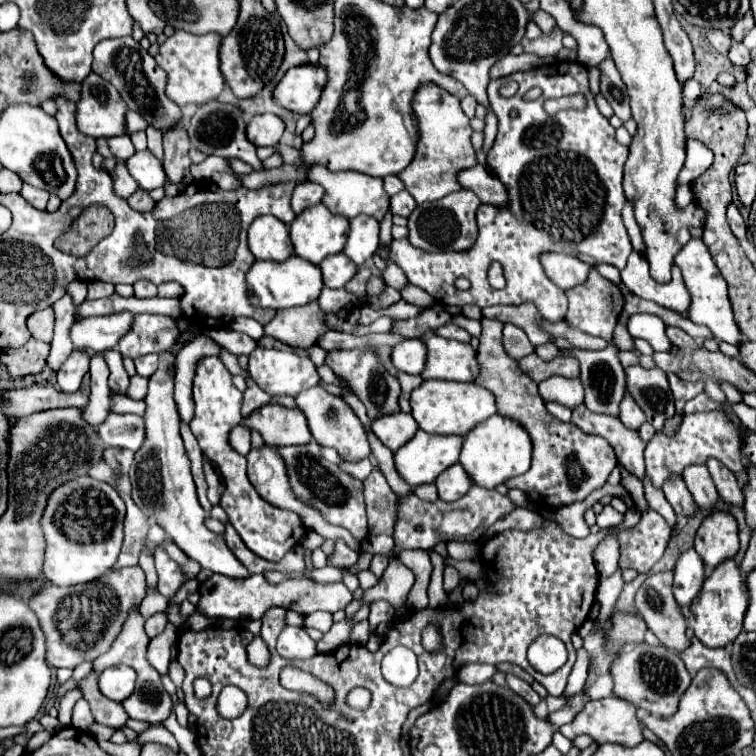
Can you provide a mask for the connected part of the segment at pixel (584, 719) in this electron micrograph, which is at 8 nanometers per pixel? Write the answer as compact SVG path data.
M608 697L600 701L588 701L586 707L574 717L572 723L566 723L560 727L560 733L566 739L574 739L578 735L590 735L598 745L602 743L616 743L622 747L634 747L644 741L640 721L636 719L636 707L620 697Z

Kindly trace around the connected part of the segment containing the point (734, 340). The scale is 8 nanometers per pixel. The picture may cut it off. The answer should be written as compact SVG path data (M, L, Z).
M690 239L676 255L676 265L680 267L680 271L684 275L684 285L692 299L690 309L688 309L688 319L696 325L708 327L716 339L732 343L732 345L740 345L744 337L734 321L732 305L728 299L728 291L726 291L726 281L722 279L718 267L714 265L708 249L704 249L704 243L700 239Z

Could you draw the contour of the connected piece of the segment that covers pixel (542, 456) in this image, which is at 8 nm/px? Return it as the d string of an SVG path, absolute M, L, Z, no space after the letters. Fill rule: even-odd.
M482 319L482 339L478 349L480 373L474 383L494 393L498 413L512 421L518 421L528 431L534 445L532 467L526 473L508 479L506 485L510 489L518 487L520 491L524 491L526 497L536 505L544 505L546 501L550 507L564 507L576 501L584 501L592 491L600 489L606 483L610 471L616 467L616 453L612 445L606 443L606 439L602 439L600 435L584 433L574 423L560 423L546 411L536 383L528 379L528 375L520 371L518 363L502 351L502 327L502 321Z

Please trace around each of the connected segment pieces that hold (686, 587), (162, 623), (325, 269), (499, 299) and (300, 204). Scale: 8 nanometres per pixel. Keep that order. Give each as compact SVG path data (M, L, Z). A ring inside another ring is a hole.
M688 549L676 563L674 569L674 597L678 607L686 613L690 603L696 599L696 595L702 589L702 583L706 579L706 569L702 559L694 549Z
M163 612L152 615L152 617L148 619L148 625L146 625L146 633L148 633L148 637L154 637L154 635L162 633L167 623L167 616Z
M342 253L328 255L328 259L324 259L324 263L320 263L320 269L322 269L324 285L332 287L332 289L344 287L358 271L358 267L352 261L348 261L348 257Z
M558 61L558 63L548 65L548 67L542 67L542 69L520 71L520 73L512 73L512 75L508 75L508 77L502 77L502 79L494 79L494 81L490 81L490 85L488 85L488 99L490 99L492 111L494 111L496 117L498 117L498 135L496 135L496 141L494 141L492 149L488 151L488 167L496 173L496 177L504 183L504 187L506 187L506 191L508 191L508 203L506 203L506 207L502 207L502 209L492 207L492 205L480 205L480 207L478 207L478 211L476 211L476 219L478 219L478 239L476 239L474 247L468 249L468 251L462 251L460 253L456 251L428 253L412 246L408 238L394 239L391 243L390 259L400 268L404 269L404 273L408 275L408 281L410 281L412 285L416 285L416 287L424 289L426 293L430 293L440 305L464 307L464 305L468 305L468 303L474 303L474 305L478 305L478 307L488 307L488 305L522 305L522 303L534 303L534 305L538 307L538 311L542 313L542 317L546 317L546 319L552 321L552 323L558 323L558 321L564 321L564 317L566 317L568 299L566 299L564 291L562 291L558 285L554 285L554 283L548 279L548 275L544 273L542 263L540 263L540 257L542 257L544 253L554 251L554 253L576 255L578 259L582 259L582 261L586 261L586 263L590 263L590 265L594 265L594 267L596 267L596 265L602 265L602 263L608 263L608 265L614 265L614 267L618 267L618 269L624 267L628 255L632 253L632 243L630 243L628 231L626 231L626 227L624 227L624 223L622 223L622 207L624 207L624 203L626 203L626 195L624 195L624 189L622 189L622 167L624 167L624 161L626 161L626 157L628 157L628 149L626 149L624 145L618 145L618 143L616 143L614 127L612 127L612 125L608 123L608 119L598 111L598 107L596 107L596 103L594 103L594 95L588 91L588 71L586 71L586 67L584 67L582 63L564 63L564 61L560 63L560 61ZM508 79L514 79L514 81L520 83L520 89L518 89L518 93L516 93L514 97L502 97L502 95L500 95L500 87L502 87ZM532 89L538 89L538 91L540 91L540 95L534 97L534 99L532 99L532 95L530 95ZM576 93L582 93L582 95L586 97L586 107L584 107L584 109L562 109L562 111L558 111L556 115L548 115L548 113L546 113L546 109L544 109L544 101L546 101L546 99L560 99L560 97L570 97L570 95L576 95ZM512 109L518 111L518 119L512 119L517 118L517 116L511 117ZM494 261L498 261L498 263L502 265L502 269L504 269L504 277L506 277L506 287L504 287L504 289L494 289L494 287L490 287L490 283L488 283L488 269L490 269L490 265L492 265ZM458 277L466 277L466 279L472 283L472 287L470 287L468 291L456 289L456 287L454 287L454 281L456 281Z
M310 181L298 183L294 189L294 195L292 195L292 211L298 215L308 207L318 205L322 201L322 197L324 197L324 189L320 185L310 183Z

